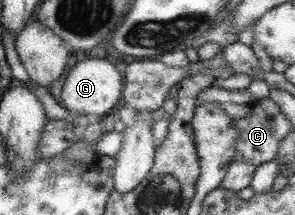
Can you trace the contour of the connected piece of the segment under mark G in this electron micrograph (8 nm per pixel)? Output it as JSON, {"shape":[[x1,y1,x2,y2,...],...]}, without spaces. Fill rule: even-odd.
{"shape":[[85,59,77,61,65,76,60,97,65,109,94,119,115,114,121,105,122,89,122,74,117,65,105,59]]}

